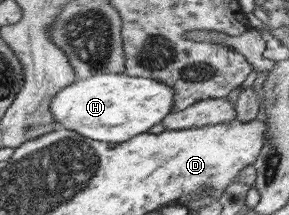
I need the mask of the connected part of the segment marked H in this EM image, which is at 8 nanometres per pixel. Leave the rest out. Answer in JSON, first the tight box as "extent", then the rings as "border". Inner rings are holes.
{"extent":[53,74,177,142],"border":[[[96,74],[78,79],[54,97],[53,113],[64,128],[99,142],[128,142],[150,127],[163,123],[174,111],[177,96],[174,87],[158,79],[130,77],[124,74]]]}

